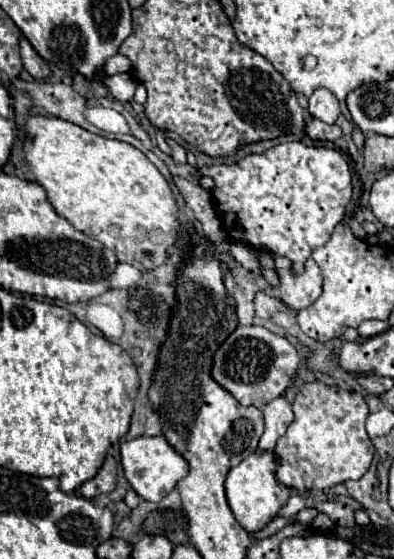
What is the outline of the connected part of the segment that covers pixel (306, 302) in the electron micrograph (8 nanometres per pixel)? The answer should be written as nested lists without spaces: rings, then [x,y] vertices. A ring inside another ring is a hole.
[[[275,258],[275,266],[281,280],[281,300],[289,308],[303,310],[321,296],[321,270],[311,258],[307,260],[303,274],[293,274],[287,258]]]

